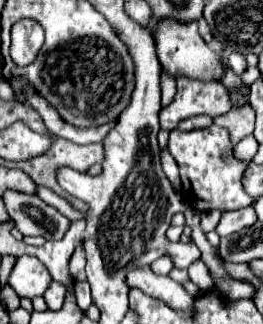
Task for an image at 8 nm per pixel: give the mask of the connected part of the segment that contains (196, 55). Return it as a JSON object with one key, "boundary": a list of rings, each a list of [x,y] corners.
{"boundary":[[[159,21],[159,29],[155,33],[157,43],[157,57],[165,73],[169,73],[173,79],[177,77],[189,77],[197,81],[221,81],[223,73],[227,71],[227,63],[223,59],[223,53],[211,51],[203,37],[197,31],[197,23],[191,25],[179,25],[177,21]]]}

